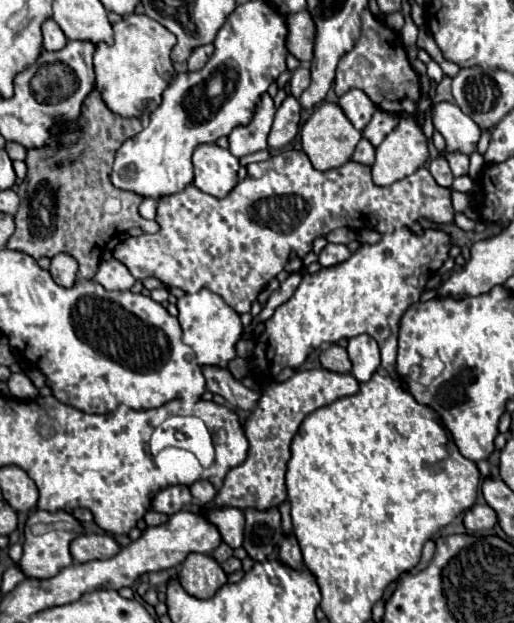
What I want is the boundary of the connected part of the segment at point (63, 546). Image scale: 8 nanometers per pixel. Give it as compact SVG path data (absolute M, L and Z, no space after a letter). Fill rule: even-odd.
M35 510L25 526L25 544L23 544L23 556L17 562L19 570L27 576L27 578L37 578L37 580L47 580L59 574L61 568L71 566L71 554L69 554L69 544L73 538L81 536L83 528L81 524L67 512L45 512L45 510ZM33 524L47 524L53 526L49 528L45 534L33 534L31 526Z

